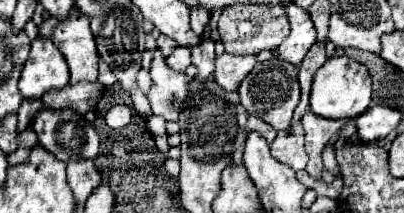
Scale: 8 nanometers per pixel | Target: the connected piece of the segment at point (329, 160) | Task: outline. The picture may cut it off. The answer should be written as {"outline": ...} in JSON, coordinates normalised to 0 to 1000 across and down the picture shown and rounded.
{"outline":[[[807,685],[807,704],[797,714],[797,751],[802,751],[802,789],[807,789],[812,808],[822,808],[827,826],[837,826],[837,770],[832,770],[827,695],[822,695],[822,685]]]}

